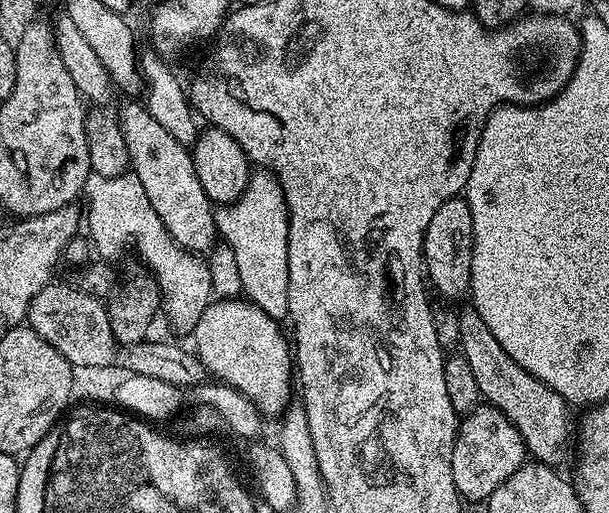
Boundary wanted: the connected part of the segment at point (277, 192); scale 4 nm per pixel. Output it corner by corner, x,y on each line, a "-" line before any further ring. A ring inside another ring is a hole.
257,171
249,178
243,195
239,200
229,204
216,206
213,212
213,218
215,219
218,236
220,240
231,249
232,254
235,255
236,266
239,267
240,282
242,283
241,292
247,298
247,300
260,311
265,311
267,315
274,318
278,322
284,322
289,316
289,304
287,303
287,227
289,226
289,212
287,211
287,203
285,202
285,189
278,183
277,178
268,171

